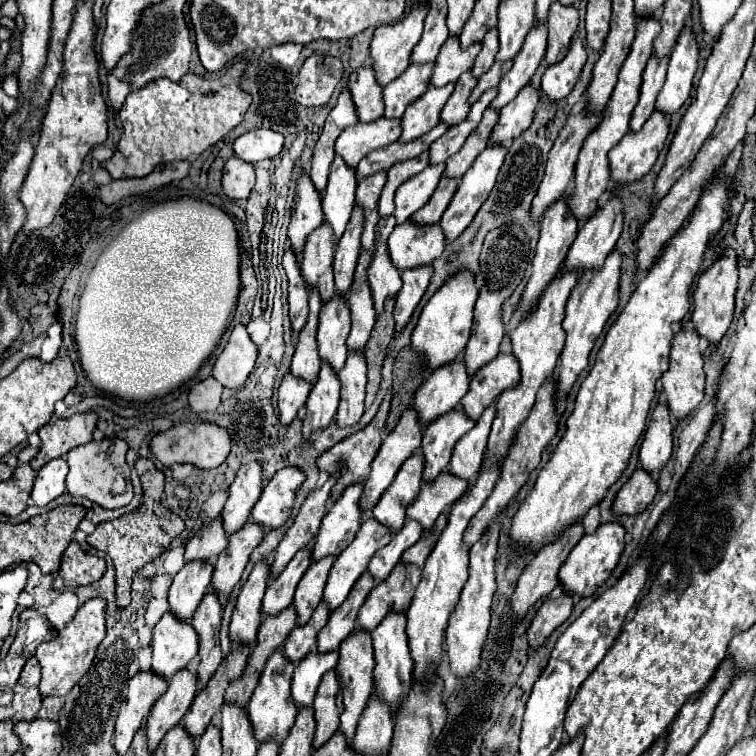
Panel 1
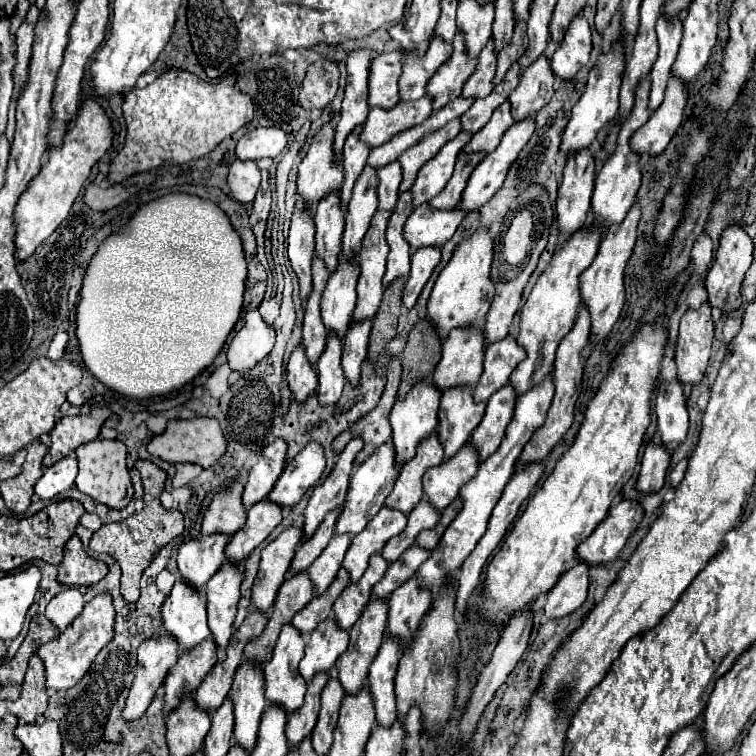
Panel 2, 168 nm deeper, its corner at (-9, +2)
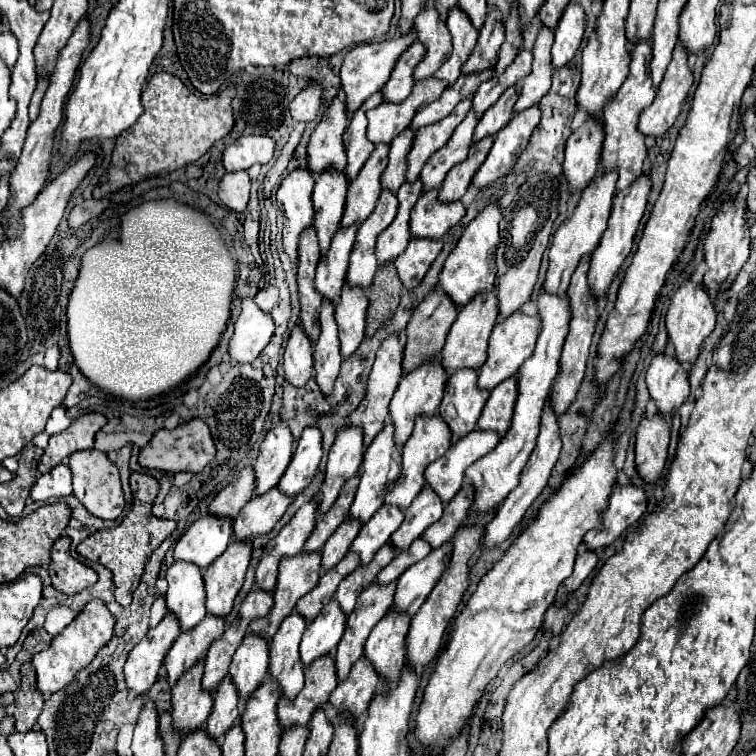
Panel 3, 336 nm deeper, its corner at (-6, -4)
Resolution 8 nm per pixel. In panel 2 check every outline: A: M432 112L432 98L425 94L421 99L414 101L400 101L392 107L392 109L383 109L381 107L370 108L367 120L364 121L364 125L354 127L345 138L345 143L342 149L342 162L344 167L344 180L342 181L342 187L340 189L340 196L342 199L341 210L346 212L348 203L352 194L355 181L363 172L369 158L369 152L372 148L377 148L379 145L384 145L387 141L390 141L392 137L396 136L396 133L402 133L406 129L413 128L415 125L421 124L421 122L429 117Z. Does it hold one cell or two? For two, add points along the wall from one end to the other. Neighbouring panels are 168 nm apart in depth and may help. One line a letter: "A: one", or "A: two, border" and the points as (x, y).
A: two, border (363, 125), (359, 137), (371, 148)

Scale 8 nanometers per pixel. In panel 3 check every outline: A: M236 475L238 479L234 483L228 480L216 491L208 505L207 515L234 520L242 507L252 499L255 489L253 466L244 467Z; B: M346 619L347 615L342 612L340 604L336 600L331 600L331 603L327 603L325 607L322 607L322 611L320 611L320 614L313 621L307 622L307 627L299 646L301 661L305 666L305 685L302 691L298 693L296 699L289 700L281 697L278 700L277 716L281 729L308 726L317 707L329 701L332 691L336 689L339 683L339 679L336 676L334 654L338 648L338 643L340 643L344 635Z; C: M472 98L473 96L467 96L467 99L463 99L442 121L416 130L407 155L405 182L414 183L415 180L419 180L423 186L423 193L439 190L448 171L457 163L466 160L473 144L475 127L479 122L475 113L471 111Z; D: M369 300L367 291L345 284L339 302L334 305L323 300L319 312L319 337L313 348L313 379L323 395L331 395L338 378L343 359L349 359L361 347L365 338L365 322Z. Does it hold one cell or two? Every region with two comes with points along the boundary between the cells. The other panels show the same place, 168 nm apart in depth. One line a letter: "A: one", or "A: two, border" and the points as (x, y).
A: one
B: two, border (333, 655), (316, 658), (305, 667)
C: two, border (470, 109), (445, 143), (425, 161), (419, 173), (419, 179)
D: two, border (335, 305), (334, 320), (338, 332), (340, 355), (343, 358)

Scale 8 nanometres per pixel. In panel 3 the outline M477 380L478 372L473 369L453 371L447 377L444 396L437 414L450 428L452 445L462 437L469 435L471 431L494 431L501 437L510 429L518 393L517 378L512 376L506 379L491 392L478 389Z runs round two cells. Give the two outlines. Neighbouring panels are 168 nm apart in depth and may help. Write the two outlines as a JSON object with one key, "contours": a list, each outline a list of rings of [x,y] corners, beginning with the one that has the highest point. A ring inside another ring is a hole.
{"contours":[[[[473,369],[453,371],[447,377],[444,396],[437,414],[451,431],[451,444],[477,430],[478,418],[490,392],[478,389],[478,372]]],[[[517,378],[506,379],[502,384],[490,392],[489,399],[484,404],[477,430],[494,431],[497,435],[504,436],[512,422],[514,406],[518,393]]]]}

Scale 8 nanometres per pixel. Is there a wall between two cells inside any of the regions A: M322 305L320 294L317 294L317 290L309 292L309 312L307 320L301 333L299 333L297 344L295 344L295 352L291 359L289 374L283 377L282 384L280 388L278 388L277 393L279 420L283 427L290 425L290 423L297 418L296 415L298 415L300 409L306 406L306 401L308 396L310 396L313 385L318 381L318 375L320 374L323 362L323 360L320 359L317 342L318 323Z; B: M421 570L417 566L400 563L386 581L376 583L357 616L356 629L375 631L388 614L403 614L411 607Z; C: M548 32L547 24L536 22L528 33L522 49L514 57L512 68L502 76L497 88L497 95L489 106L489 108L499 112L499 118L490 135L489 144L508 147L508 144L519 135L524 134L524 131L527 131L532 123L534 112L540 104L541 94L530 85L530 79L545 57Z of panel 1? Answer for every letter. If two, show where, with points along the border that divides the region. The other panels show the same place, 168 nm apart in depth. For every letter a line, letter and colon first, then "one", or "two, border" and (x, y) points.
A: two, border (289, 374), (307, 381), (312, 386)
B: one
C: two, border (529, 84), (526, 84), (499, 111)

